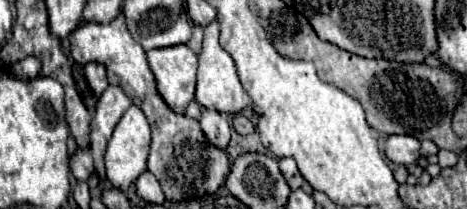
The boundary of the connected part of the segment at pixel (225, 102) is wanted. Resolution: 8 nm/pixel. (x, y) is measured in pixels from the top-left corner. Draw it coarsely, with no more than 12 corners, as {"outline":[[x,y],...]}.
{"outline":[[219,22],[203,30],[201,106],[237,114],[251,104],[233,58],[219,46]]}

